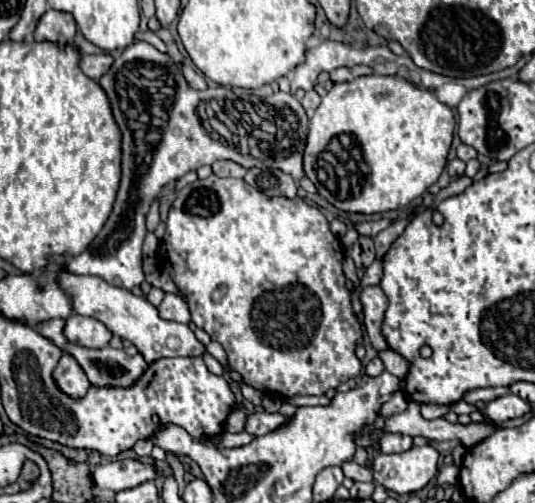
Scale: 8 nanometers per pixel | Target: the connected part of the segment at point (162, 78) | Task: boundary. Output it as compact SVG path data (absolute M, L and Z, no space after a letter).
M146 42L130 44L110 66L110 70L98 80L106 92L112 108L112 116L122 134L122 180L114 202L114 210L106 220L100 234L92 244L78 256L70 258L62 270L76 276L98 276L112 286L132 290L144 282L142 272L142 242L146 236L146 214L158 192L186 172L196 170L204 164L214 164L216 160L232 160L244 168L280 168L288 172L296 182L304 176L302 152L308 134L308 118L302 104L286 92L274 92L268 98L258 98L254 94L236 96L230 88L216 86L204 92L192 90L184 80L178 66L172 64L168 54L158 52Z

